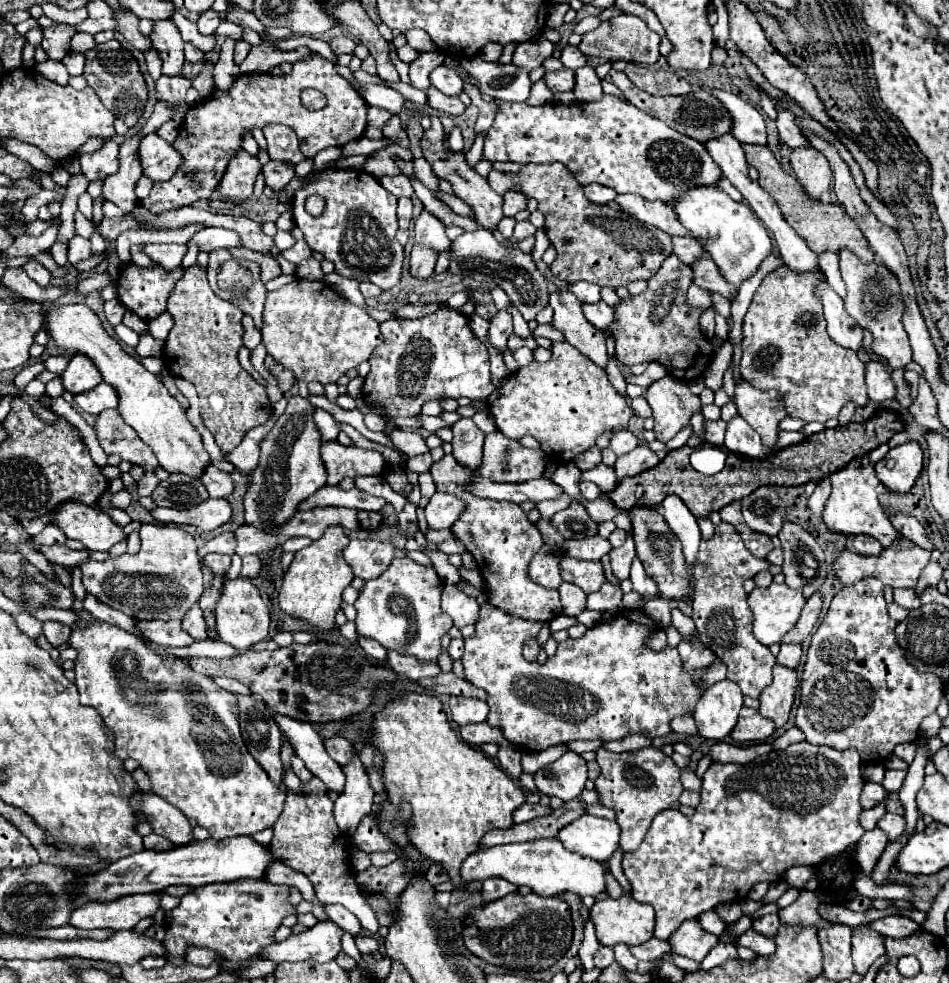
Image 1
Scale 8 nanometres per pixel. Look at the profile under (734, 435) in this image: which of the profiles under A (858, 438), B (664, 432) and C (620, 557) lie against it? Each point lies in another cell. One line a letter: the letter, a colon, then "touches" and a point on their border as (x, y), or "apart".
A: touches (747, 456)
B: apart
C: apart

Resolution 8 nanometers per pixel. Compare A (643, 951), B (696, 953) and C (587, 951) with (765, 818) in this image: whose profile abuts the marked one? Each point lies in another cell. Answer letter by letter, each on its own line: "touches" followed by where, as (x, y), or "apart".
A: touches (648, 940)
B: touches (680, 925)
C: touches (595, 929)

